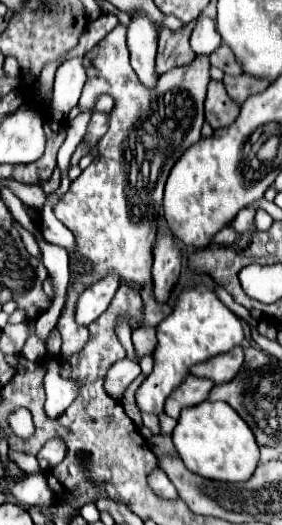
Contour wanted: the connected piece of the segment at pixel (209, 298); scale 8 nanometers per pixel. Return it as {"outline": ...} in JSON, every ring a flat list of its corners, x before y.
{"outline":[[203,284,185,288,177,296,173,312,157,326,157,346,153,350,155,366,135,394,139,410,161,414,165,398,175,386,179,386,179,382,183,382,183,378,189,374,191,364,213,358,219,352,223,354,239,346,243,338,245,332,241,320,217,298,213,290,209,290]]}

